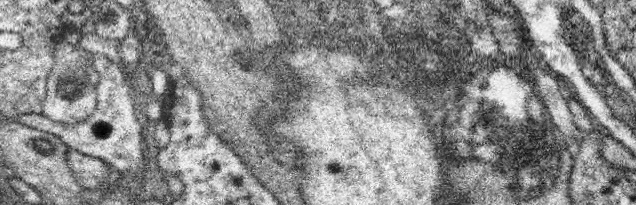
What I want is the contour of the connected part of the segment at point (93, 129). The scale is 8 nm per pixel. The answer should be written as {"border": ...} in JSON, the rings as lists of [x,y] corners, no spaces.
{"border":[[[96,54],[93,67],[98,72],[99,84],[96,86],[97,104],[95,110],[84,120],[76,123],[57,122],[43,113],[22,114],[16,120],[31,128],[38,128],[58,136],[69,149],[89,156],[96,156],[110,164],[119,172],[133,172],[143,175],[146,157],[141,138],[141,119],[135,116],[133,107],[137,101],[131,93],[131,84],[125,79],[127,74],[120,64],[112,63],[107,56]]]}

